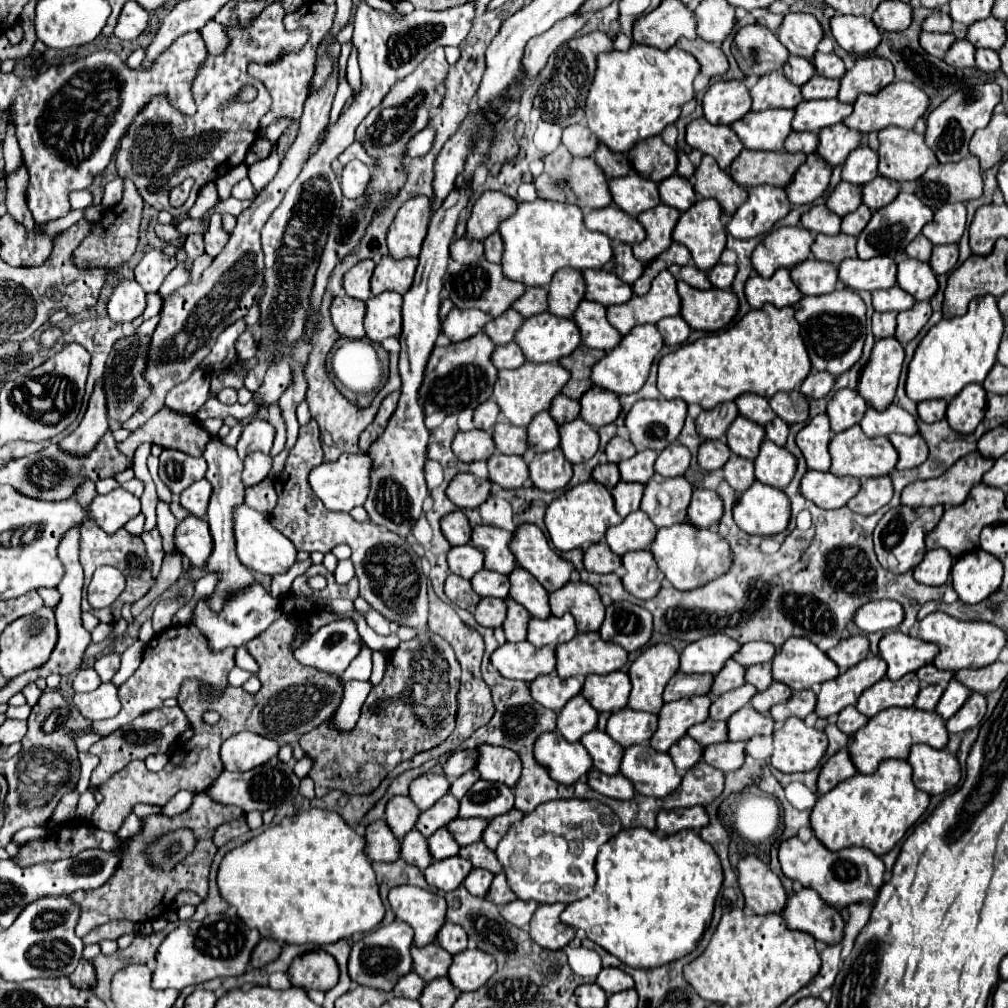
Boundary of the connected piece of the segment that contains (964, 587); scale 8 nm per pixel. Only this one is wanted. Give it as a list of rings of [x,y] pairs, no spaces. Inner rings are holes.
[[[975,549],[957,559],[951,571],[951,583],[963,603],[979,603],[999,589],[1003,579],[1003,563],[983,551]]]

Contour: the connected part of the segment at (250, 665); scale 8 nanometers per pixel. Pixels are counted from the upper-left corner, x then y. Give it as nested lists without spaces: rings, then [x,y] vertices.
[[[245,645],[237,649],[235,663],[237,663],[241,669],[245,669],[245,671],[253,673],[253,675],[257,675],[257,671],[259,671],[259,665],[257,665],[257,661],[251,657],[251,653],[247,651],[247,647],[245,647]]]

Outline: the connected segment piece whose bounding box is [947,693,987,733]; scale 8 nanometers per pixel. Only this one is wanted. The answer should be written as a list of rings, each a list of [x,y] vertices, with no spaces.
[[[973,693],[971,699],[951,719],[947,719],[947,731],[949,733],[963,733],[963,731],[977,727],[985,715],[985,709],[987,709],[985,697],[979,693]]]

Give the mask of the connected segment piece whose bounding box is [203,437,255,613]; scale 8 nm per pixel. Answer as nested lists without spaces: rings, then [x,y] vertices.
[[[213,437],[203,453],[203,459],[207,461],[207,475],[205,479],[213,485],[213,495],[211,495],[211,501],[209,501],[209,507],[207,507],[207,523],[211,527],[211,535],[213,535],[213,553],[207,561],[207,571],[209,573],[217,573],[219,575],[219,581],[217,581],[217,587],[213,591],[213,595],[207,599],[207,605],[213,613],[219,613],[227,599],[233,597],[235,593],[247,589],[249,585],[255,583],[255,577],[251,575],[251,571],[237,559],[237,553],[235,553],[235,535],[233,535],[233,511],[237,505],[243,503],[243,495],[245,495],[245,485],[241,483],[241,471],[243,471],[243,463],[237,455],[235,449],[227,447],[221,443],[221,439]]]

